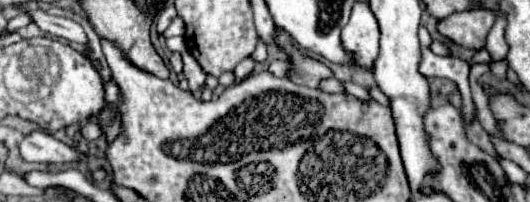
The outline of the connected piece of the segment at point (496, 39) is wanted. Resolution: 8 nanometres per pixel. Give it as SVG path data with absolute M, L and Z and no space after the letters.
M497 18L495 26L491 28L489 36L487 36L487 52L491 54L491 62L499 62L499 60L505 60L507 58L507 52L509 52L509 46L503 38L503 30L505 30L505 18Z

